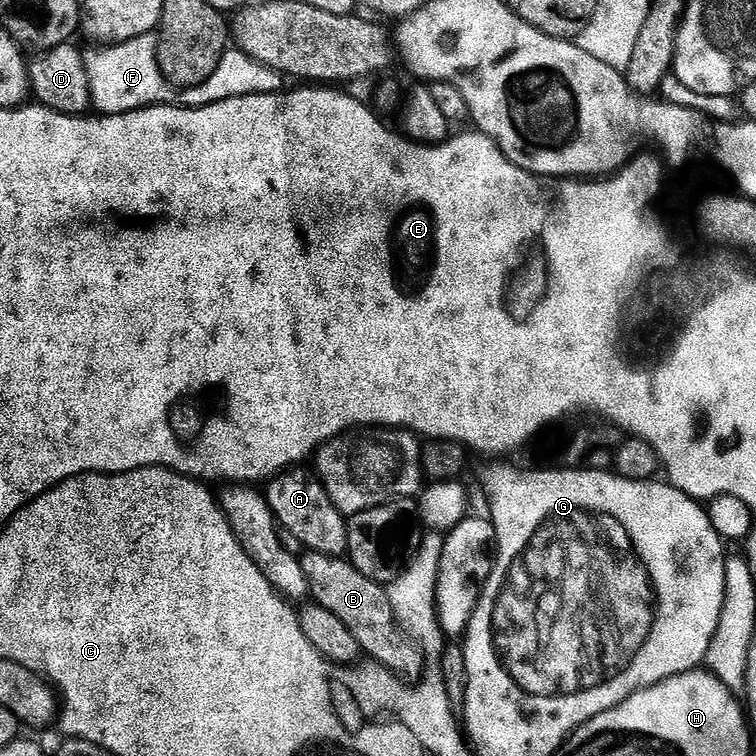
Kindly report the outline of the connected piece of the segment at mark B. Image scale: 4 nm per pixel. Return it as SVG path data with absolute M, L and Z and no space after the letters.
M305 551L300 556L300 565L308 579L311 599L330 610L330 614L335 614L346 625L346 630L358 638L361 653L369 661L389 668L396 676L408 680L421 675L426 666L426 658L397 624L385 585L366 578L366 574L362 574L347 559L338 556Z

